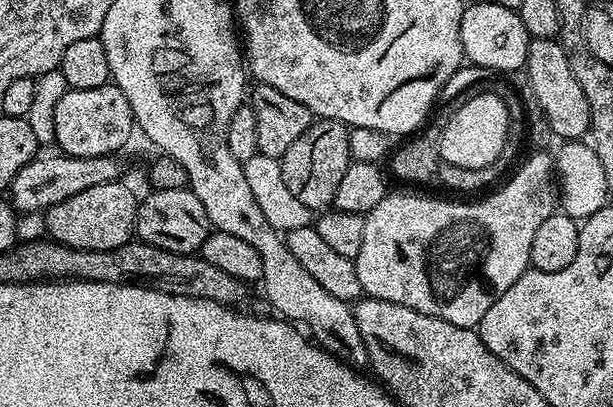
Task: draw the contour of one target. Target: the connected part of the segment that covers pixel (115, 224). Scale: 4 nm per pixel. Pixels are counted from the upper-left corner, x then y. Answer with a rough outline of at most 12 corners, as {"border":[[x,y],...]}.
{"border":[[99,184],[44,211],[48,237],[110,250],[135,234],[139,198]]}

